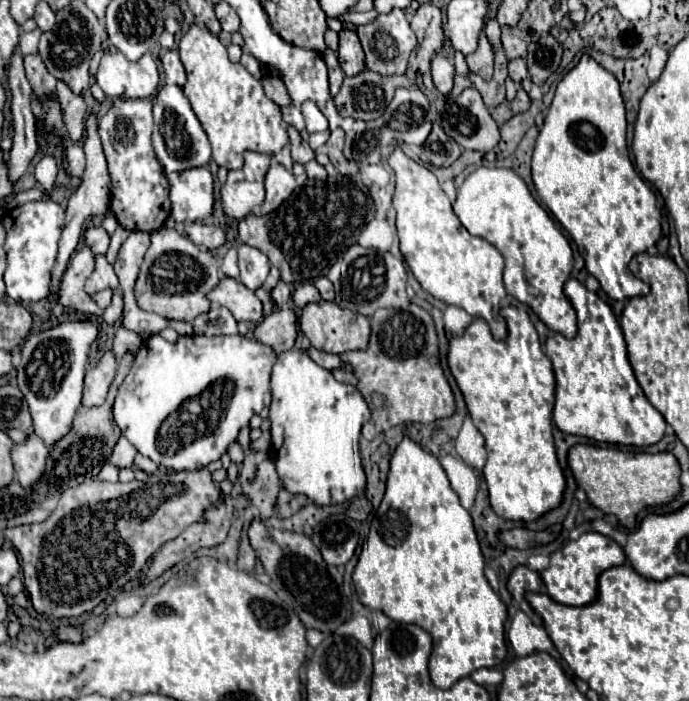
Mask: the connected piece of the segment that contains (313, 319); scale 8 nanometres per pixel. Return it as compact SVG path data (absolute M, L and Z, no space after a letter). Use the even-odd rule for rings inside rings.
M331 301L307 305L301 313L299 327L315 349L325 351L325 353L335 353L335 355L341 355L341 353L353 351L353 349L367 349L367 341L371 335L371 325L369 325L367 317L363 317L361 313L355 313L355 311L349 311L349 309L341 309L339 305L335 305Z

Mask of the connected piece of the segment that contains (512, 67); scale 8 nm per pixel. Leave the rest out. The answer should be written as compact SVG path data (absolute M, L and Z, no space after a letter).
M513 59L509 61L509 77L519 85L523 79L527 79L527 65L523 59Z

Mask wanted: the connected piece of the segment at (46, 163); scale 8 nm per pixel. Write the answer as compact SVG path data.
M45 155L39 159L39 163L35 165L35 179L43 185L45 191L51 191L53 183L57 177L57 163L51 155Z

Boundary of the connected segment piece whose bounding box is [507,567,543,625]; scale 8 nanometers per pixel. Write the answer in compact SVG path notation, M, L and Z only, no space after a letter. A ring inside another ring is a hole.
M517 567L511 577L509 577L509 583L507 583L507 589L509 593L513 595L513 599L521 605L521 609L537 623L537 625L543 625L541 617L531 609L529 601L525 599L525 593L527 591L533 591L533 593L539 593L543 587L543 581L541 581L541 575L531 571L529 567Z

